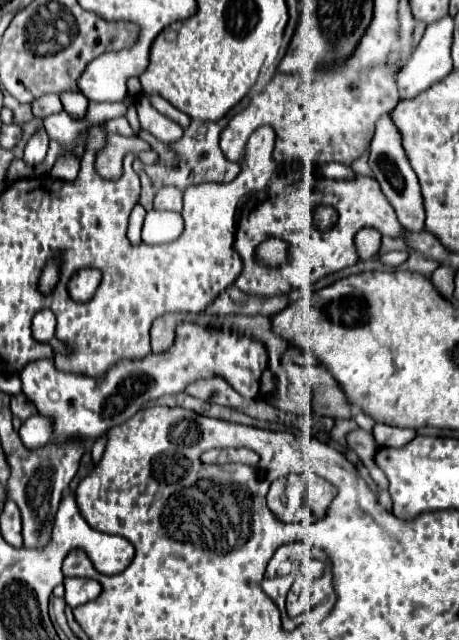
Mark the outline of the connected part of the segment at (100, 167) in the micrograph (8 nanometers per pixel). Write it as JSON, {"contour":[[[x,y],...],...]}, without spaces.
{"contour":[[[107,133],[105,147],[95,155],[97,171],[107,180],[116,180],[123,172],[122,160],[127,151],[137,155],[149,149],[151,146],[141,137],[123,137],[117,133]]]}

